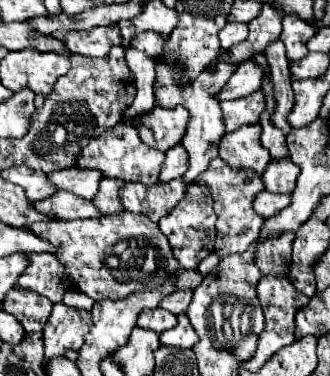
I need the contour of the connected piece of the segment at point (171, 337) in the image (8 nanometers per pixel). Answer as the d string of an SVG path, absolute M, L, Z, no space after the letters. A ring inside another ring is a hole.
M180 314L176 318L178 318L178 326L162 332L160 342L166 346L174 346L174 348L192 348L198 342L198 336L196 336L194 328L190 326L188 316Z

